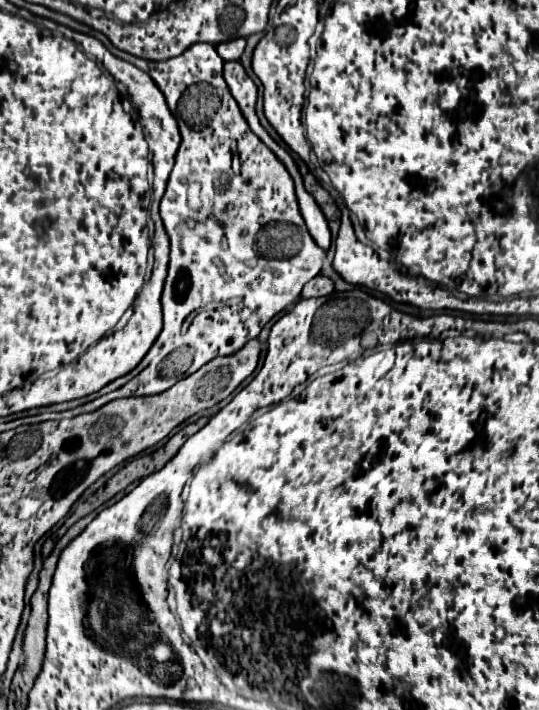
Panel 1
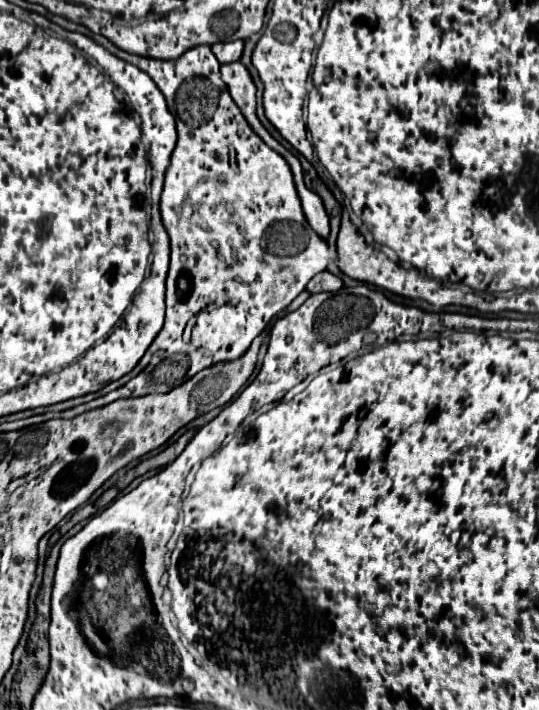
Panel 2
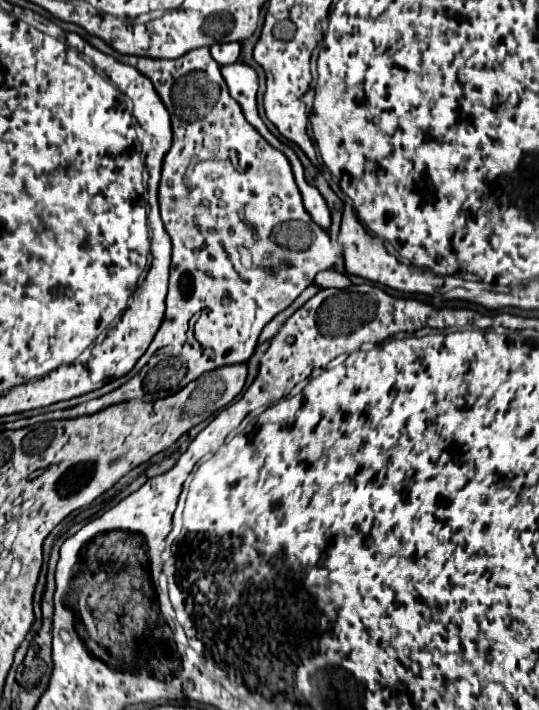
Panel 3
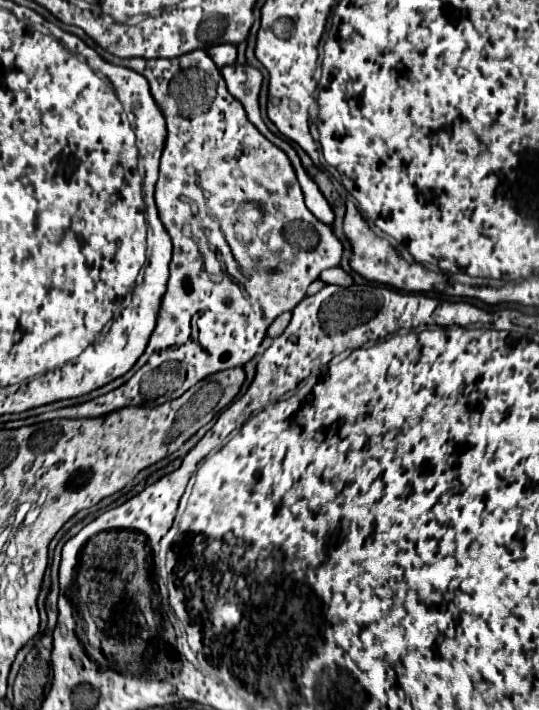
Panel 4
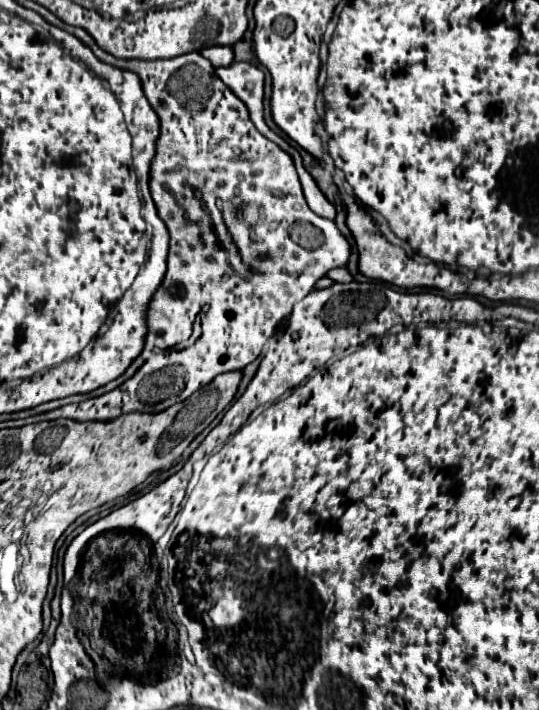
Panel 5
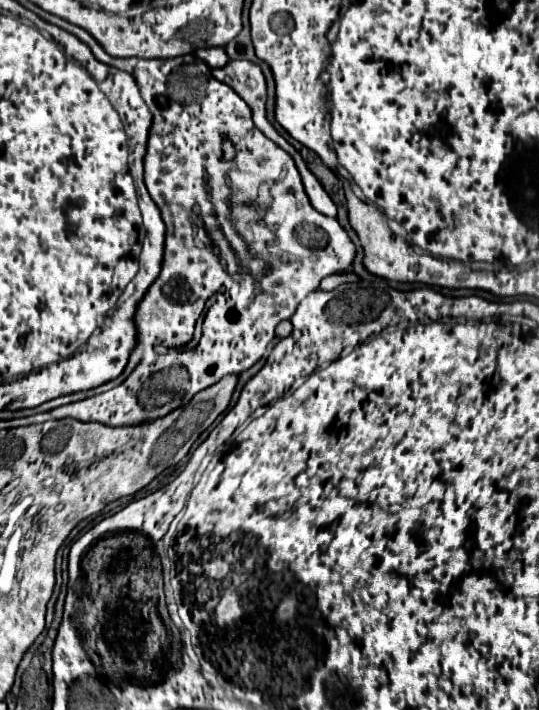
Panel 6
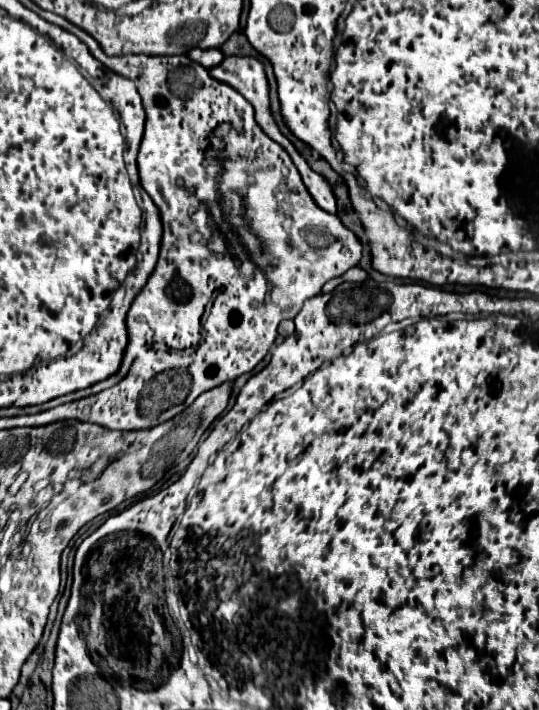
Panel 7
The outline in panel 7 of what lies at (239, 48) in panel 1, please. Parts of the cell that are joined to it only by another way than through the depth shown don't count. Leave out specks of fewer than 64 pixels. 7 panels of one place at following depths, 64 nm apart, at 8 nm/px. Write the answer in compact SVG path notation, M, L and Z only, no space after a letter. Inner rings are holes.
M210 48L210 50L190 50L188 54L192 60L200 62L202 66L206 68L212 68L212 66L218 66L222 60L224 60L224 54L220 48Z

